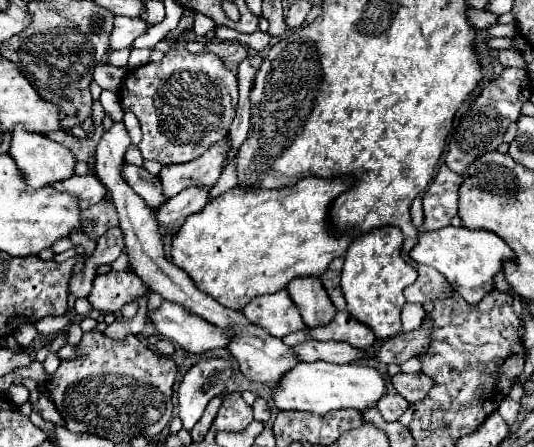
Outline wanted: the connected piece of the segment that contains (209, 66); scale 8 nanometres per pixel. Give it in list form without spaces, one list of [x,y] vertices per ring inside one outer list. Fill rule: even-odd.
[[[167,51],[159,63],[131,69],[119,89],[123,111],[131,111],[141,123],[143,159],[161,165],[189,163],[223,141],[237,111],[237,97],[237,77],[223,61],[205,51]]]

